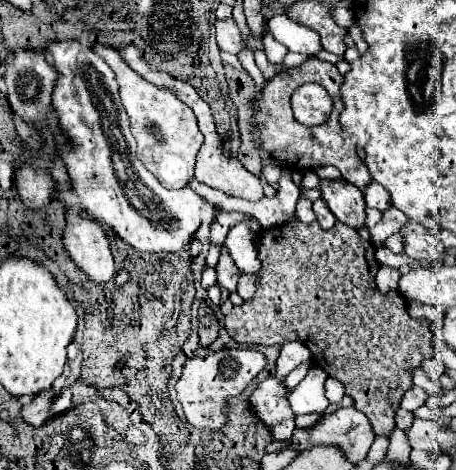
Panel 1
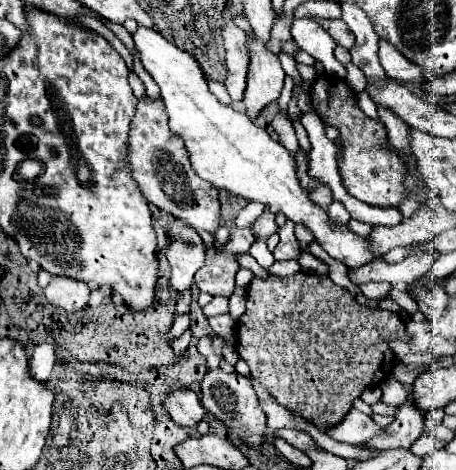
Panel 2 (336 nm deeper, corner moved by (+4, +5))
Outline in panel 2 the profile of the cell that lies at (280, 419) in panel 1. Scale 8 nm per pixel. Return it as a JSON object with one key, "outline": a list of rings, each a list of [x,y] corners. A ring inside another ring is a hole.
{"outline":[[[192,390],[168,392],[164,398],[164,410],[178,426],[184,428],[196,426],[206,416],[204,406],[198,402],[196,392]]]}

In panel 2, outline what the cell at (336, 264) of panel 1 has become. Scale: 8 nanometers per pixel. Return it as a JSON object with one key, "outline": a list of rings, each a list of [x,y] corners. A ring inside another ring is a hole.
{"outline":[[[306,272],[286,278],[254,278],[246,292],[246,312],[238,324],[236,344],[240,358],[250,366],[252,378],[258,380],[278,400],[278,404],[300,414],[316,428],[332,428],[348,414],[352,400],[356,400],[364,388],[378,386],[392,374],[396,360],[388,342],[402,340],[406,336],[406,326],[396,312],[360,306],[348,290],[336,286],[330,278],[318,278]]]}

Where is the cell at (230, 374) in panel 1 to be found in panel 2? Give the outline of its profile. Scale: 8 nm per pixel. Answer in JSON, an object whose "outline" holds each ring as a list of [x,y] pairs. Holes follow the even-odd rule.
{"outline":[[[222,368],[206,372],[206,376],[202,378],[202,406],[216,416],[230,432],[234,432],[238,438],[242,438],[246,442],[248,448],[254,450],[262,450],[266,436],[266,414],[258,404],[258,396],[250,384],[248,378],[236,374],[236,372],[226,372]]]}

